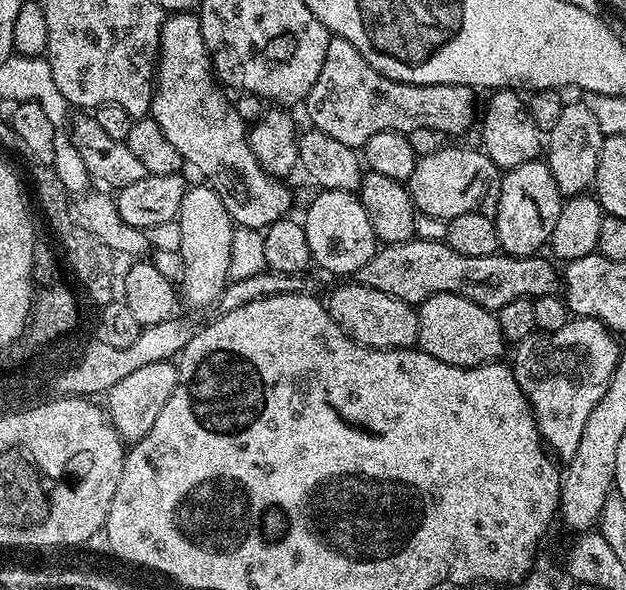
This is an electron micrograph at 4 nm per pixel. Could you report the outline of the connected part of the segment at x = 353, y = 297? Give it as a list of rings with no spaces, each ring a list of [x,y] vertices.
[[[342,281],[328,298],[328,310],[332,321],[350,339],[356,340],[362,347],[414,347],[418,341],[418,313],[411,304],[400,301],[388,293],[380,293],[380,289],[372,289],[357,281]]]

